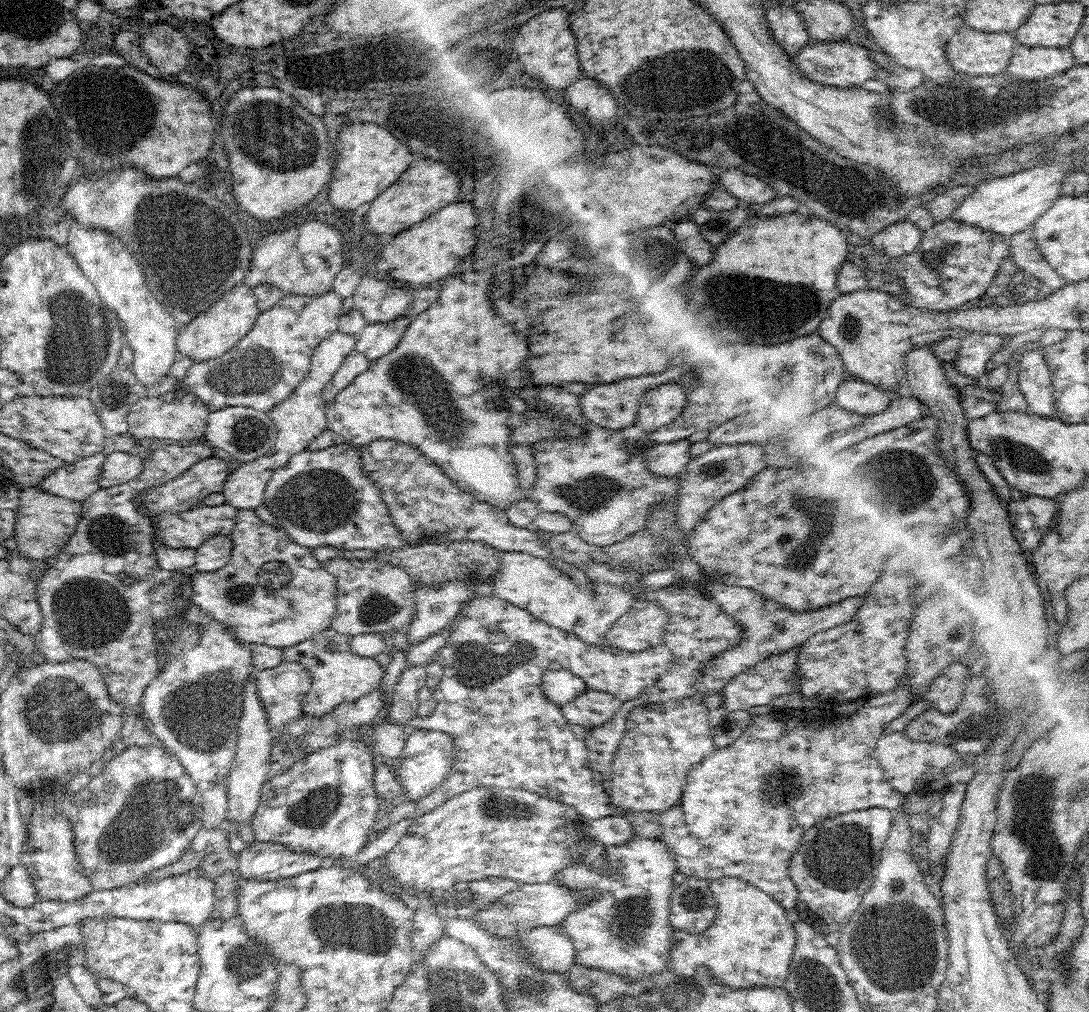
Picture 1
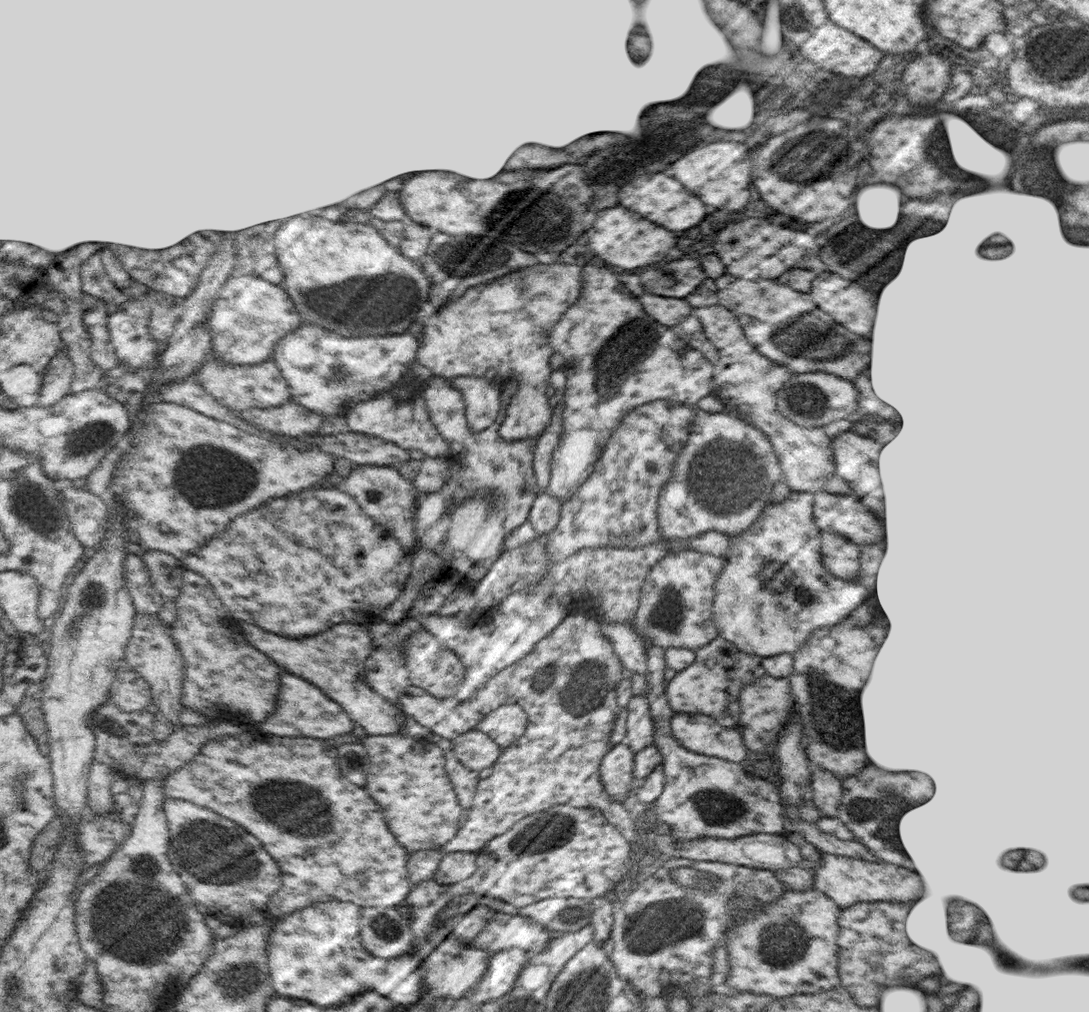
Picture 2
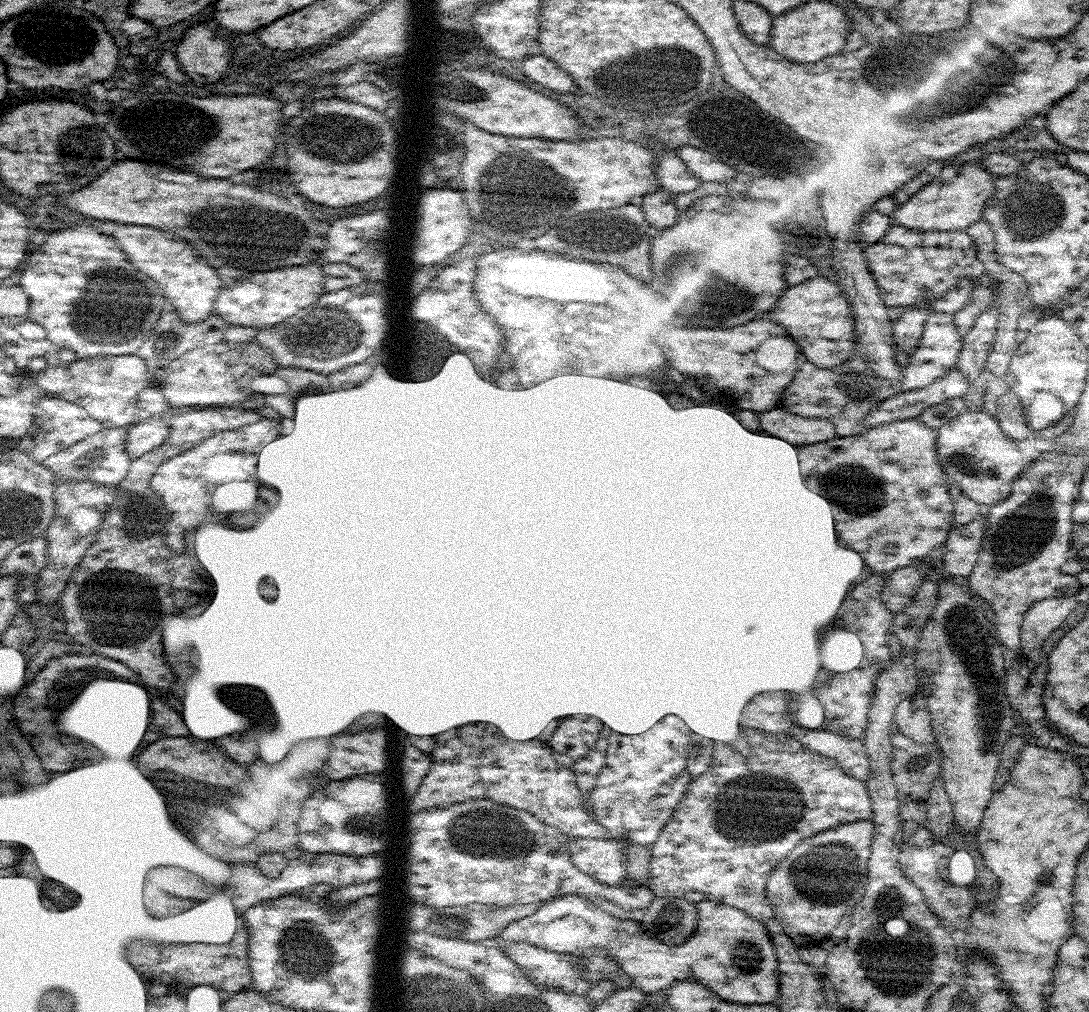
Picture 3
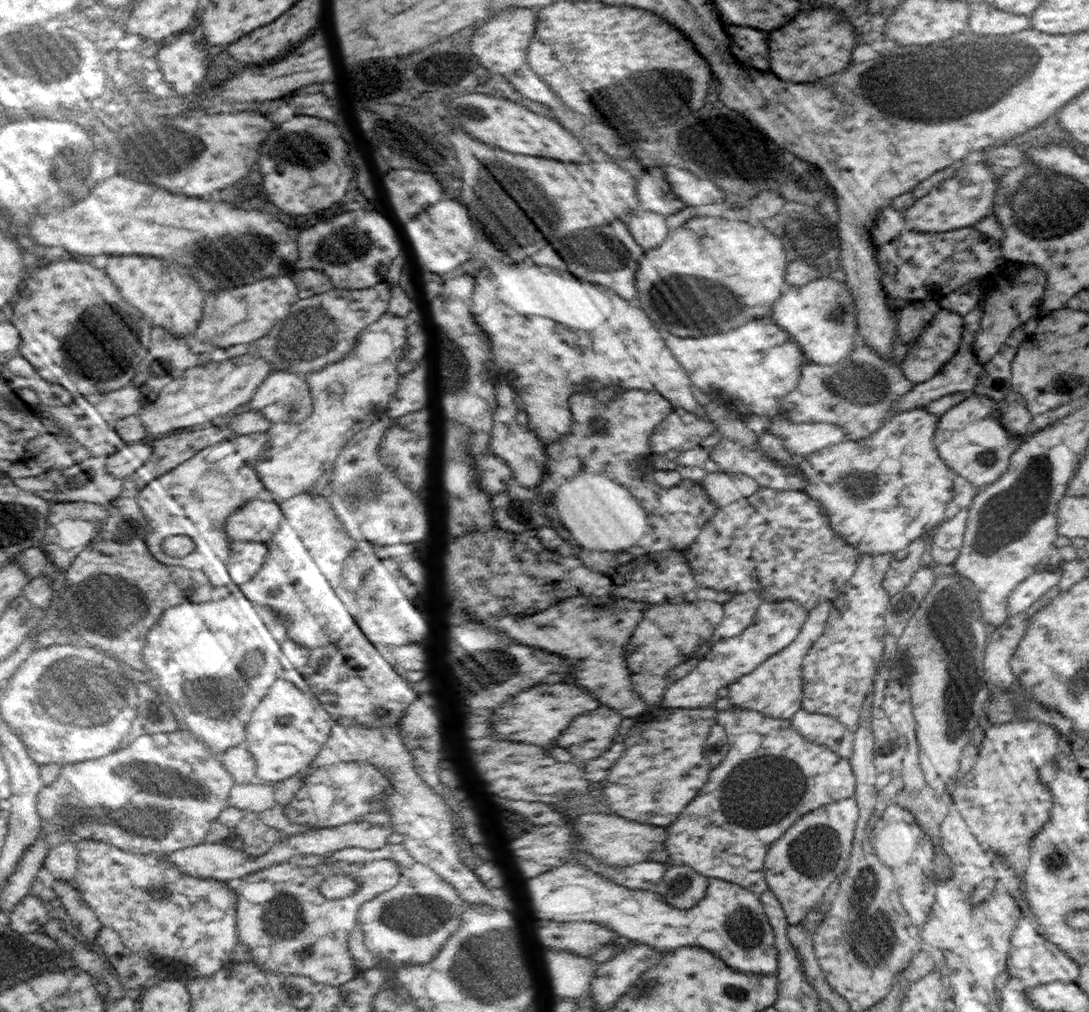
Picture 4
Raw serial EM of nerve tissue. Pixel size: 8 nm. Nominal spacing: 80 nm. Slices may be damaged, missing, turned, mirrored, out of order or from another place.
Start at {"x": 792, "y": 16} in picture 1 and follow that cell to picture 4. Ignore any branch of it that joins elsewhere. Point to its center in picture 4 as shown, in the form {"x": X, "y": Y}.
{"x": 749, "y": 46}

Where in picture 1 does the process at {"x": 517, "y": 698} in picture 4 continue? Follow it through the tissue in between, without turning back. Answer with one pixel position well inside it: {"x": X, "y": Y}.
{"x": 560, "y": 686}

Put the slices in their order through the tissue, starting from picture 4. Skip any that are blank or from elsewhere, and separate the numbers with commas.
4, 3, 2, 1

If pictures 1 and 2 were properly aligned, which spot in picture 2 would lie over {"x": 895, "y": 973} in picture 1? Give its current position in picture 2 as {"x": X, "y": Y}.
{"x": 136, "y": 949}

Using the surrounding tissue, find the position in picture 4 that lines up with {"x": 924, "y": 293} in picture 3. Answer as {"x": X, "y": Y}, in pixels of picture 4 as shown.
{"x": 936, "y": 290}

